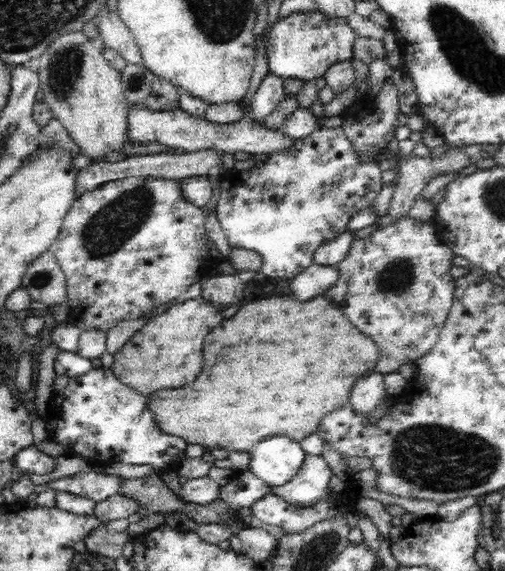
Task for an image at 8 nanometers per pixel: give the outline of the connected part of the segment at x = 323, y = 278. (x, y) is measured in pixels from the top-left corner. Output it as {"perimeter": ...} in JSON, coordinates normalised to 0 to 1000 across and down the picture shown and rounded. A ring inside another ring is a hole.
{"perimeter":[[[612,464],[600,471],[588,485],[576,487],[574,504],[578,518],[588,520],[588,527],[612,527],[624,517],[636,517],[659,496],[667,496],[669,471],[667,466],[646,464]]]}

